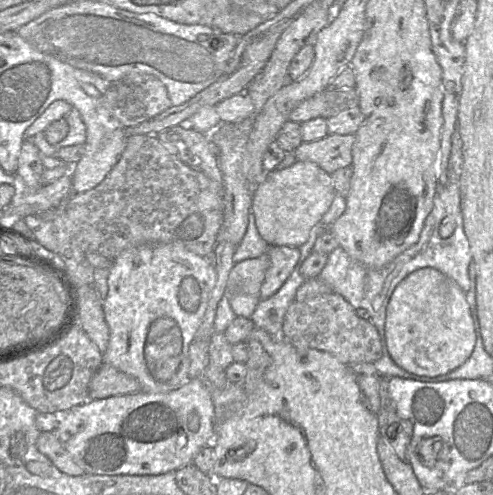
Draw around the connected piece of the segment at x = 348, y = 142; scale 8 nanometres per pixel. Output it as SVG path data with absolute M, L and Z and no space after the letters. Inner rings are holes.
M328 134L322 139L302 143L294 151L297 161L310 161L331 175L352 164L354 134Z

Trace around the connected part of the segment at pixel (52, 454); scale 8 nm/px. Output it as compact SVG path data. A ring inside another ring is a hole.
M41 432L36 445L38 450L48 457L61 472L70 476L86 474L85 471L75 463L54 432Z

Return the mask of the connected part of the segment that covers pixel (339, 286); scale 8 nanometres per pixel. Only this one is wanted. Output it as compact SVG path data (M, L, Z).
M457 126L454 135L451 138L451 154L446 175L446 184L440 186L438 184L438 192L434 197L434 206L427 215L423 228L420 232L418 241L390 263L381 268L368 268L365 265L351 258L343 248L338 246L329 256L326 265L320 272L319 278L321 281L330 286L333 292L342 296L354 309L364 309L367 313L377 312L382 308L382 305L388 305L389 300L397 287L408 275L422 268L434 268L449 278L453 279L467 293L470 289L469 265L472 261L470 244L464 231L463 216L461 212L461 194L459 189L459 175L462 168L462 141L457 131Z

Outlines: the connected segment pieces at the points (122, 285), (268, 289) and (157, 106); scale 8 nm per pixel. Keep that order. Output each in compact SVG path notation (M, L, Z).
M178 243L143 245L122 252L112 263L108 275L108 294L102 301L105 321L109 328L109 342L103 356L103 363L109 364L121 372L134 377L141 385L140 392L168 393L179 389L189 379L189 347L193 342L196 332L202 322L208 306L210 293L216 284L216 272L213 263L208 257L199 256L187 250Z
M269 246L266 254L270 266L260 289L261 300L270 298L283 286L300 259L299 249L289 246Z
M129 73L110 83L103 98L103 106L124 127L137 126L172 107L172 102L164 84L149 74Z

